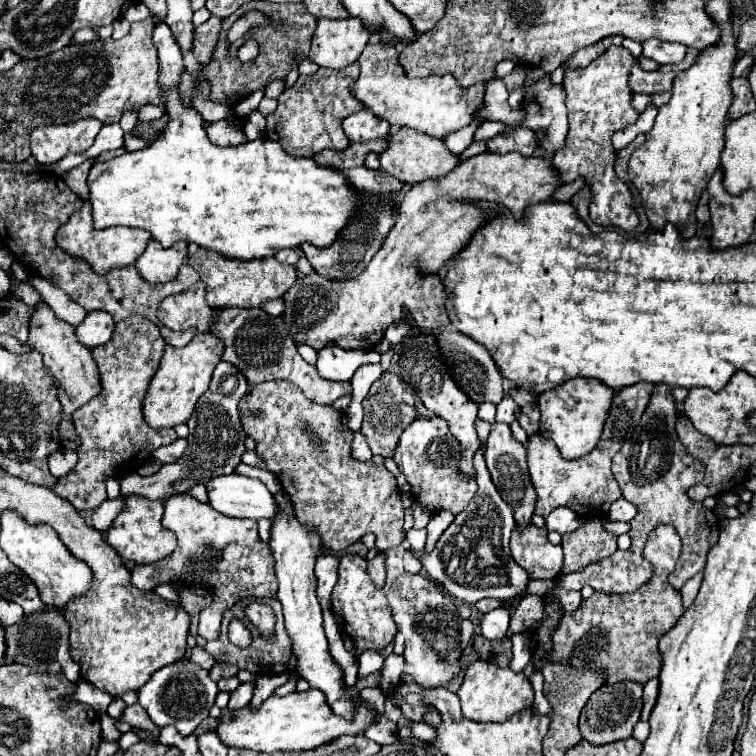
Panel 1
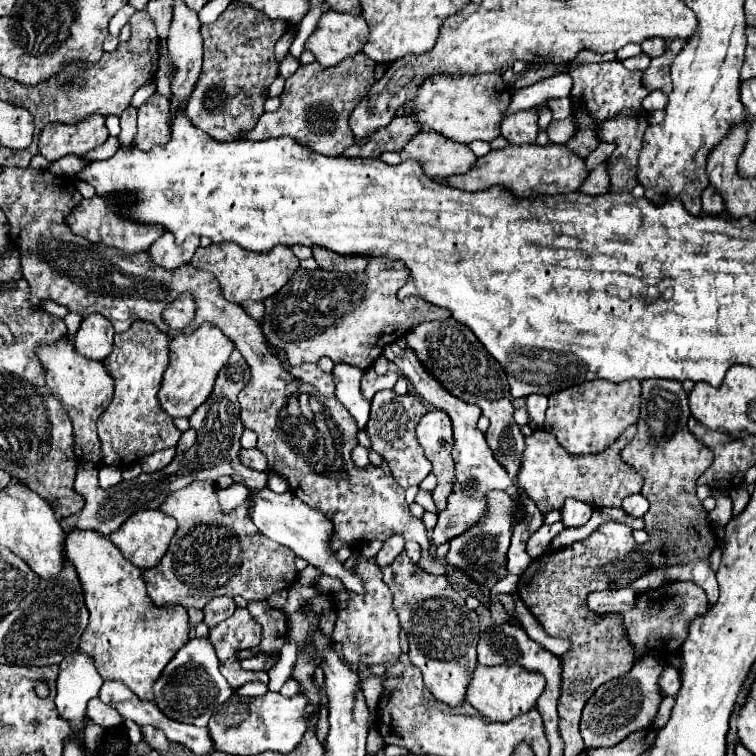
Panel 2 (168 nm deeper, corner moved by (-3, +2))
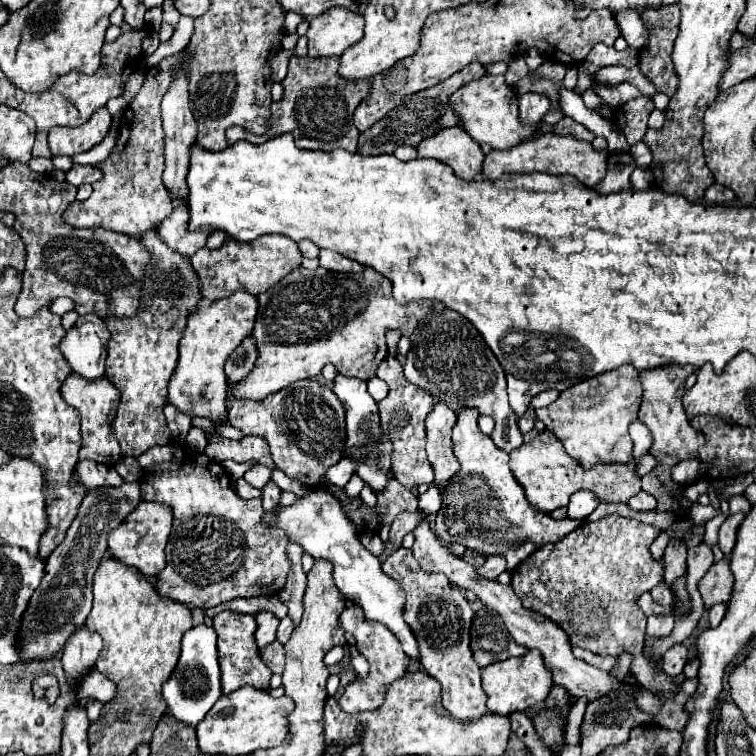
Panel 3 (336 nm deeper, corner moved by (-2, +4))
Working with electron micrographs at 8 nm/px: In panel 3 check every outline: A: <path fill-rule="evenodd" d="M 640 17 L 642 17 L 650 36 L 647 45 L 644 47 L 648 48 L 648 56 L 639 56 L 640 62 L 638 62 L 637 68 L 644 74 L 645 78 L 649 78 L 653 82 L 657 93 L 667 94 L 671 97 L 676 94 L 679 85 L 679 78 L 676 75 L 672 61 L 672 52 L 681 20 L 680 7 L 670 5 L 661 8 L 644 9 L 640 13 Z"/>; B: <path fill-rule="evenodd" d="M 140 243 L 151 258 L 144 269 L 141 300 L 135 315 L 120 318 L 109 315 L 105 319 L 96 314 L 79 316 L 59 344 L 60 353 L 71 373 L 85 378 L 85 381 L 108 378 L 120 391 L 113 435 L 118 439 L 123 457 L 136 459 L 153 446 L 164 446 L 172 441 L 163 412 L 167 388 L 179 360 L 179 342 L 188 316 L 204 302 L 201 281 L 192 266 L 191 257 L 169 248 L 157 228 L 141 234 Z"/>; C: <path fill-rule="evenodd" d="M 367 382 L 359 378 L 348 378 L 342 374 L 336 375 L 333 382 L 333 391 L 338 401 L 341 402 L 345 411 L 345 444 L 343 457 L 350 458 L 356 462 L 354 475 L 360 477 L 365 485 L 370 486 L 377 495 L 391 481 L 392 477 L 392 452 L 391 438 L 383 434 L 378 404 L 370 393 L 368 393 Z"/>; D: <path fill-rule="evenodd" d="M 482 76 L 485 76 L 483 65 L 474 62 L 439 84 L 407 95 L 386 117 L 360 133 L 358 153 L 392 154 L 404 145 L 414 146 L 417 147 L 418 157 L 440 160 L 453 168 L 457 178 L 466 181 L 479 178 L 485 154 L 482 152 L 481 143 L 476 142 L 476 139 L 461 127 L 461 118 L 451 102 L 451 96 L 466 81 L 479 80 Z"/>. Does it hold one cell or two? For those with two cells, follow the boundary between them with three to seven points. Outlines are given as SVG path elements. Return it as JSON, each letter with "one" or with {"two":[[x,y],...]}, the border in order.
{"A":"one","B":{"two":[[104,319],[103,321],[109,332],[104,357],[105,376]]},"C":"one","D":{"two":[[460,125],[444,127],[438,133],[426,137],[416,146]]}}

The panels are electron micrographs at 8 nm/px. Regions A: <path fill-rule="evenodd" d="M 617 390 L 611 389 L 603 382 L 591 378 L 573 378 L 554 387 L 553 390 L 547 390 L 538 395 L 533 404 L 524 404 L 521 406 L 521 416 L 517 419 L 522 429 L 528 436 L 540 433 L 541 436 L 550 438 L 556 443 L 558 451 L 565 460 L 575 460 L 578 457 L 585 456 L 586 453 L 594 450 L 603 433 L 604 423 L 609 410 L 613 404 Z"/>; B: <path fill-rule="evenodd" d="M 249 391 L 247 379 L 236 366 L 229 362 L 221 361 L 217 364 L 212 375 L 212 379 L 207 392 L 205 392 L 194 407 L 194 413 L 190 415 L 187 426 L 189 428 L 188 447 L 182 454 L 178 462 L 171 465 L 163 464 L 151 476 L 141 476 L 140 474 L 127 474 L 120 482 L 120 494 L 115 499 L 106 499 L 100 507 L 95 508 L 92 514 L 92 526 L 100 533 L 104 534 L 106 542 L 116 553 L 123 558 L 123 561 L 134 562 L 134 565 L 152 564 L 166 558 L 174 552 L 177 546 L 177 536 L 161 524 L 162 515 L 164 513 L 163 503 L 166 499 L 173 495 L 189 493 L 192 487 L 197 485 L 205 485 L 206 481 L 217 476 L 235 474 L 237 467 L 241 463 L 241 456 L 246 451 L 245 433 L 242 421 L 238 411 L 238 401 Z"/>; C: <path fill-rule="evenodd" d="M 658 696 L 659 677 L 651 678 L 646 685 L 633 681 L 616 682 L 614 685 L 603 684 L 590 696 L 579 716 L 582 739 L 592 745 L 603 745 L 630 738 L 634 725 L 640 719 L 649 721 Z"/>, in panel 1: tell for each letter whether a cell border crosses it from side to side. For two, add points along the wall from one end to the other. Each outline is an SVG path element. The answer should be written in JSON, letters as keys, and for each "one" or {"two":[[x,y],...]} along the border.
{"A":{"two":[[535,402],[540,412],[539,432]]},"B":{"two":[[162,503],[140,495],[130,495],[111,526],[103,533]]},"C":{"two":[[643,685],[642,702],[641,718]]}}

